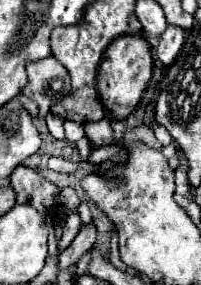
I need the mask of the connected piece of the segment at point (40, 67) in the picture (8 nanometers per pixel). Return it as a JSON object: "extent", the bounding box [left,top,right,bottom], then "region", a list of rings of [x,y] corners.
{"extent":[22,56,70,118],"region":[[[48,56],[38,62],[28,62],[26,72],[28,86],[22,90],[22,94],[38,104],[40,108],[38,116],[44,118],[50,112],[52,104],[60,102],[64,96],[70,94],[68,70],[54,56]]]}

